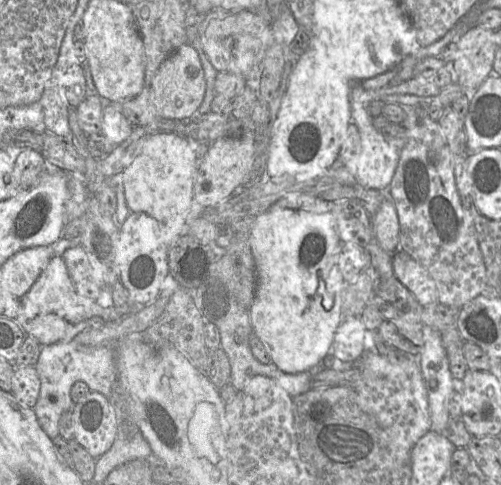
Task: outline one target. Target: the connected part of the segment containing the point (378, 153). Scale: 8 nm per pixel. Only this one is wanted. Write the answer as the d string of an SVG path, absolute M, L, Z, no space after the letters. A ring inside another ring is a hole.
M353 85L350 90L351 121L358 128L360 144L358 153L345 164L345 168L355 177L356 185L382 190L389 189L399 162L400 150L390 145L372 123L372 117L368 112L368 105L372 100L376 99L376 90L379 89L364 89L361 85Z

